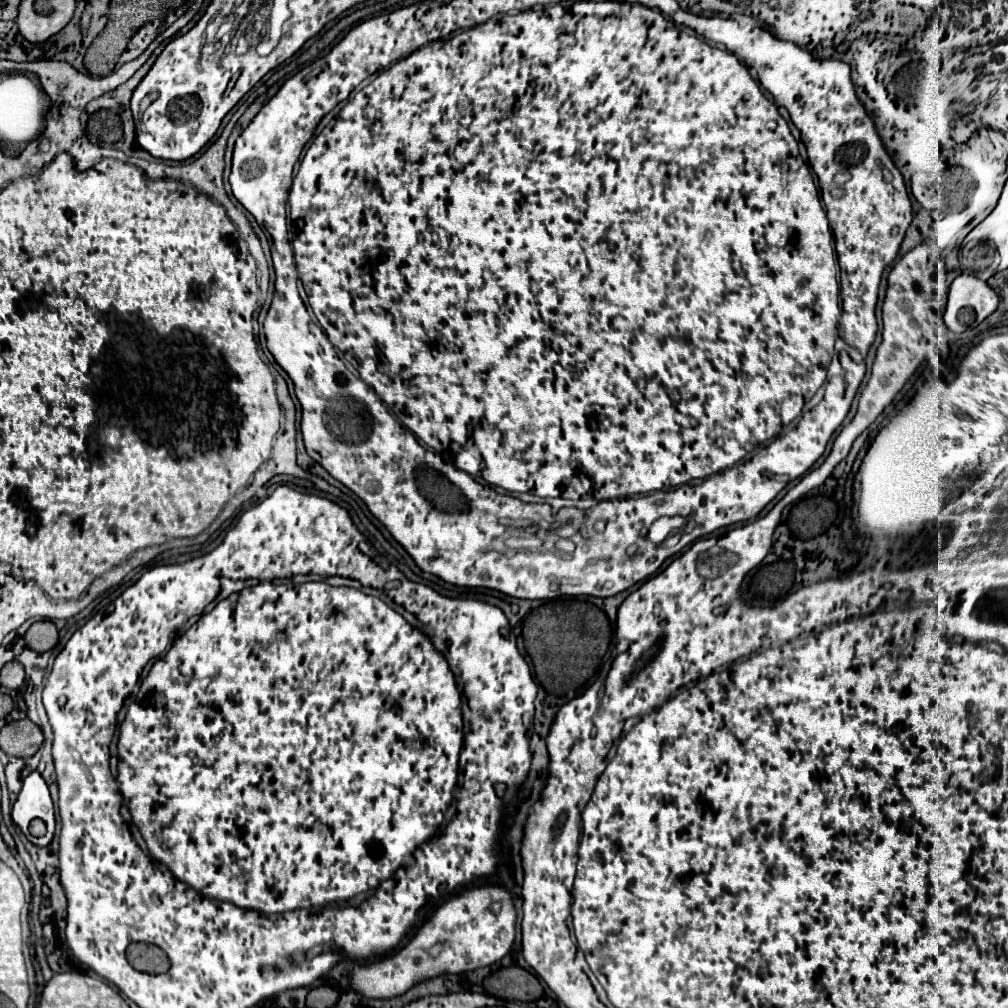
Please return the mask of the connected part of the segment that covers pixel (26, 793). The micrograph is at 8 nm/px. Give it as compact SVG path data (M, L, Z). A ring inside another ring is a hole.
M34 771L32 775L28 775L28 779L24 779L22 791L12 807L12 819L14 823L22 829L22 833L28 837L30 843L38 845L38 847L46 847L50 845L52 837L54 837L54 807L52 807L52 799L50 799L50 791L46 781L40 777L38 771ZM32 819L42 819L48 827L48 833L44 837L32 837L28 833L28 825Z

